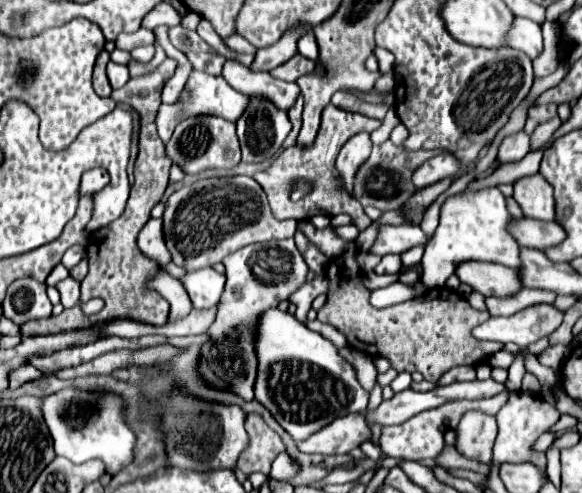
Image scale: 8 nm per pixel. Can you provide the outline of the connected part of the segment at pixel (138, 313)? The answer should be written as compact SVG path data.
M166 59L154 71L130 79L122 89L116 89L112 93L112 99L116 103L124 103L124 105L130 105L136 111L140 111L142 127L140 127L140 153L138 153L136 167L134 167L136 179L134 179L126 209L116 221L94 231L88 239L90 271L88 271L88 277L84 277L84 281L82 281L80 303L86 303L90 297L100 297L106 303L104 309L96 315L86 317L80 309L80 305L76 305L72 309L64 309L60 315L52 315L48 319L24 323L22 331L26 335L50 335L50 333L62 333L68 329L84 329L84 327L92 327L100 321L110 321L110 319L136 319L136 321L148 323L148 325L164 325L166 323L168 313L170 313L170 305L166 303L166 299L160 293L144 287L146 277L156 273L158 265L138 251L136 237L138 237L140 229L146 225L146 221L150 219L152 207L162 199L166 185L168 185L168 171L170 171L172 161L168 161L164 157L164 143L160 141L160 137L156 133L156 113L160 107L160 91L164 87L164 83L168 81L168 77L172 77L174 69L176 69L176 61Z

